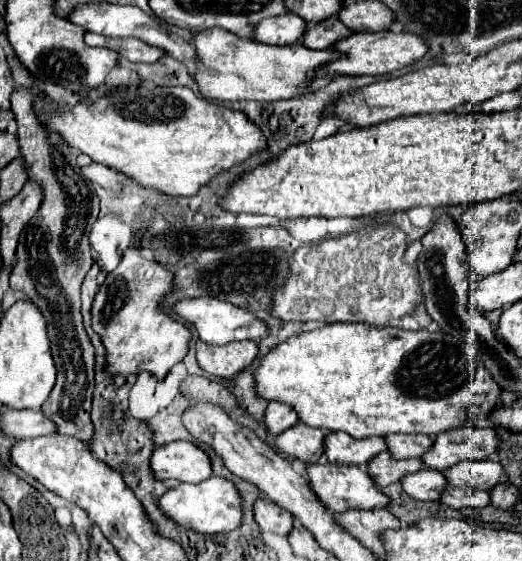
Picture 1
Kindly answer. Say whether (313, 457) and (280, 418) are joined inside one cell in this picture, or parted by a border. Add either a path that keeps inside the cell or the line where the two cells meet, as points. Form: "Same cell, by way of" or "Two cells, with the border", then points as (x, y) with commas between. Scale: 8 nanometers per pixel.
Two cells, with the border (272, 443), (277, 435), (284, 433), (287, 429), (290, 429), (291, 427), (293, 427), (293, 425), (296, 425), (298, 422)

